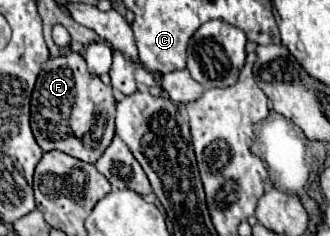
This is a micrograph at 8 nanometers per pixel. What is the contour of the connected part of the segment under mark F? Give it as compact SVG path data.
M69 53L69 55L49 59L43 65L43 69L37 77L33 95L31 95L31 131L43 151L57 149L57 151L63 151L75 159L85 161L85 163L95 163L97 157L101 157L101 153L107 149L109 141L115 135L113 117L115 117L113 89L109 85L103 85L99 77L93 77L87 71L85 59L79 53Z

